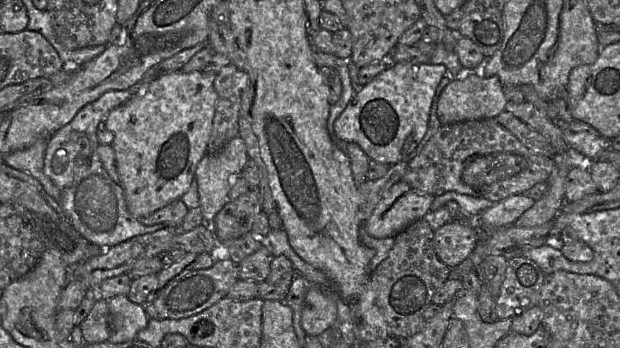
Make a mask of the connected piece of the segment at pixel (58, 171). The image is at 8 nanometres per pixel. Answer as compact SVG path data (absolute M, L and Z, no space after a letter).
M130 89L106 91L98 99L82 107L69 123L47 139L47 148L44 154L44 173L60 189L59 204L67 220L81 236L104 249L165 227L164 224L143 225L129 214L122 186L115 183L106 172L97 152L100 144L97 138L98 124L100 121L104 121L111 110L124 104L131 96L132 90Z

